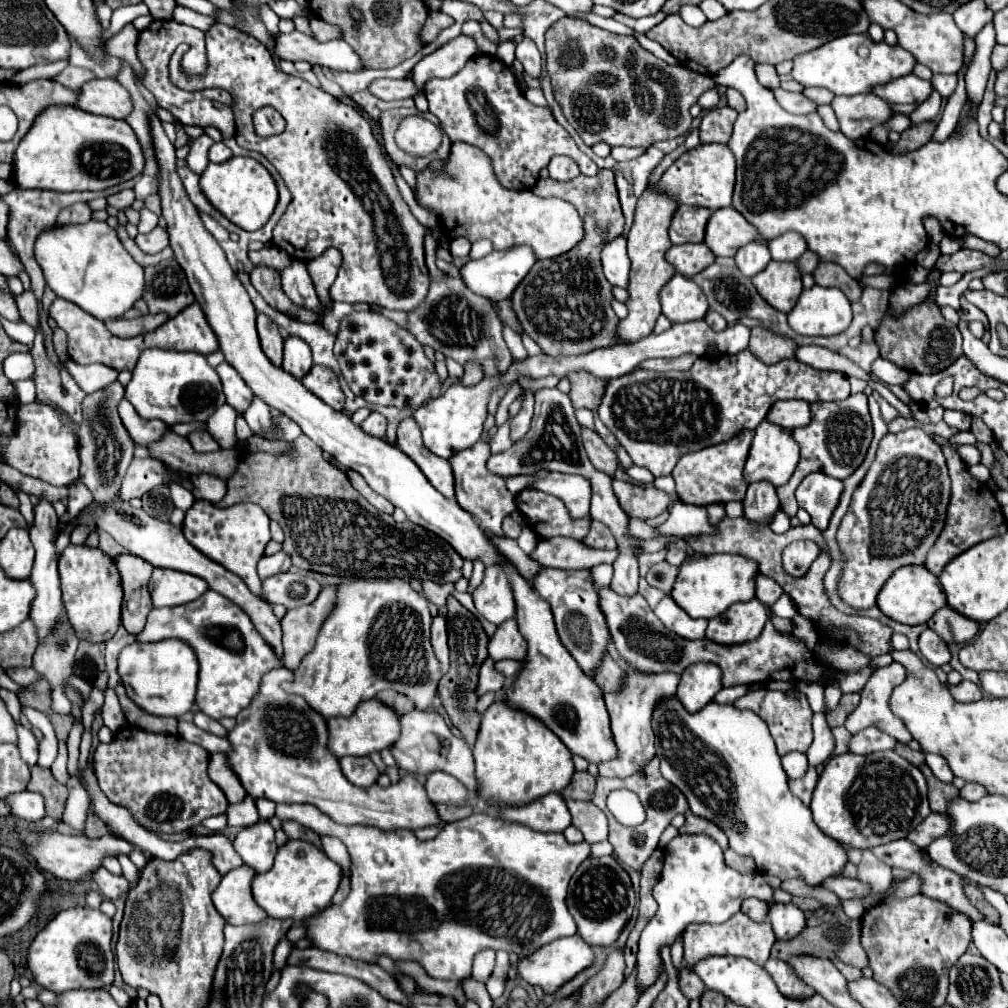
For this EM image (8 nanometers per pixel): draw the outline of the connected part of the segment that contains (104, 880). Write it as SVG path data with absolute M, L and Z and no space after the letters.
M106 868L102 870L96 870L90 880L94 880L100 888L100 892L110 898L110 900L116 900L122 892L128 892L130 890L130 884L124 876L116 876L116 874L110 874Z

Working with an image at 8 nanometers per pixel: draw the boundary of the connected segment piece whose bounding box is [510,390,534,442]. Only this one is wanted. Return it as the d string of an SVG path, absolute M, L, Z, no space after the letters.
M524 390L524 402L520 412L510 420L510 440L518 442L526 436L530 430L530 420L532 420L532 410L534 410L534 392Z

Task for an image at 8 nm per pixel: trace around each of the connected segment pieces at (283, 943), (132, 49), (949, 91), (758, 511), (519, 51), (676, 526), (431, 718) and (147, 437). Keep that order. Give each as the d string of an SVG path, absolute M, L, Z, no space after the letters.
M286 938L280 940L273 955L273 968L275 967L275 970L280 971L284 968L286 960L293 948L293 944L289 940L286 940Z
M128 24L128 26L124 26L124 28L120 30L120 34L116 34L114 38L108 40L108 44L106 44L106 52L116 54L116 56L128 60L128 62L132 64L132 70L134 70L136 78L142 80L144 70L142 70L142 64L138 62L136 42L138 42L138 30L136 30L132 24Z
M938 74L938 76L932 78L932 86L940 92L942 98L950 98L954 94L954 90L956 90L956 84L958 84L958 76L956 74L950 74L950 76Z
M754 482L748 486L746 498L744 498L744 516L752 522L768 524L772 514L778 510L778 496L776 488L770 486L770 482Z
M524 36L524 40L516 46L516 58L522 62L528 76L542 80L542 56L530 38Z
M676 502L670 508L670 516L664 524L656 528L658 534L668 536L688 536L688 534L712 534L714 529L708 524L708 514L704 506L692 506L684 502Z
M412 710L400 718L400 724L402 724L402 734L400 734L398 742L390 748L390 752L394 754L400 768L410 770L410 772L420 772L420 774L430 774L430 772L442 770L442 772L458 778L472 796L476 794L472 750L468 748L468 744L462 738L456 738L450 732L450 728L446 726L444 718L438 712Z
M122 400L118 404L118 414L122 424L126 426L128 434L132 436L134 442L138 442L140 446L148 446L156 440L162 438L162 434L168 430L164 422L160 420L144 420L138 416L138 412L134 410L134 406L130 406L128 400Z

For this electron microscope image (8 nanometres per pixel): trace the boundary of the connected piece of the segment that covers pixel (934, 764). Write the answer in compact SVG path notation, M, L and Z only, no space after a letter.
M924 754L924 756L926 756L926 764L930 766L930 770L934 772L936 778L940 778L942 782L952 782L954 774L942 756L938 756L938 754Z

